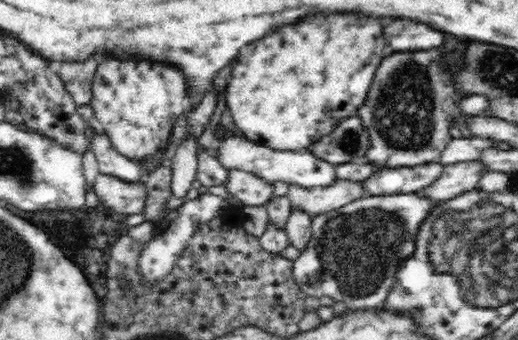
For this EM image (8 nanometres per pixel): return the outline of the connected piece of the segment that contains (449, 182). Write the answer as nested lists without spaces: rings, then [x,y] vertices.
[[[481,159],[446,165],[443,175],[420,192],[436,200],[450,200],[468,191],[479,190],[478,184],[491,168]]]

